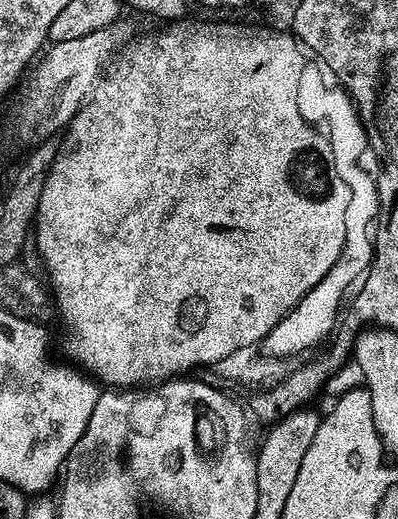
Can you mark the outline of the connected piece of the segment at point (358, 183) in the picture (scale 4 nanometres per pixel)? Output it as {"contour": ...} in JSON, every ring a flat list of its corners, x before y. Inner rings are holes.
{"contour":[[306,70,302,77,301,99,306,106,307,112,315,114,319,119,330,119,334,131,334,148,337,150,336,170,340,171,346,182,350,182,350,186,354,188,354,198,360,200,353,201,351,214,367,214,371,219,378,212,378,188,376,178,373,173,369,174,358,161,362,158,362,153,367,153,368,143,366,140,366,129,362,127,362,122,358,118,358,109,354,107,354,101,345,90,337,85,326,83,327,75,319,70],[364,194,364,196,362,196],[364,198,364,200,362,200],[364,210,364,212,358,212]]}

